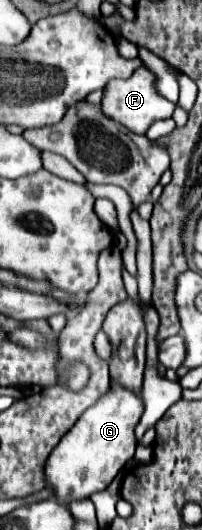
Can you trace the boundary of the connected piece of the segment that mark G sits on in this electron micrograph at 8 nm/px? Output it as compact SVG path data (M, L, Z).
M112 384L108 394L104 394L92 408L88 408L50 452L44 466L44 480L46 488L52 492L52 498L62 506L70 506L72 502L90 498L94 492L108 488L124 464L134 456L134 426L138 424L140 414L140 396Z

